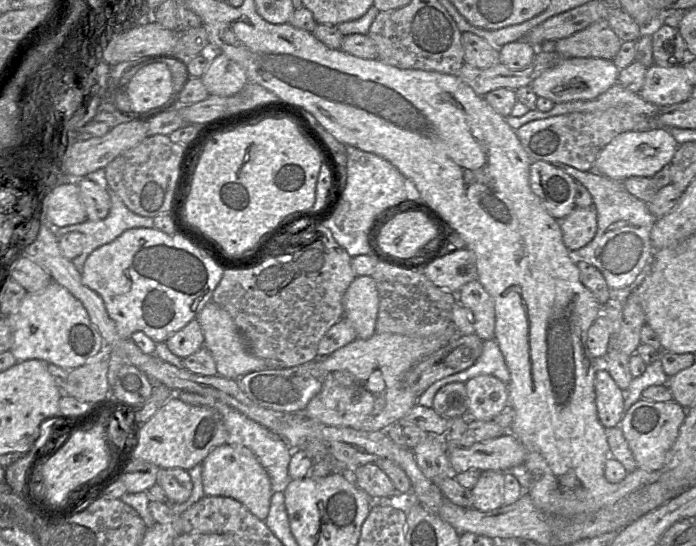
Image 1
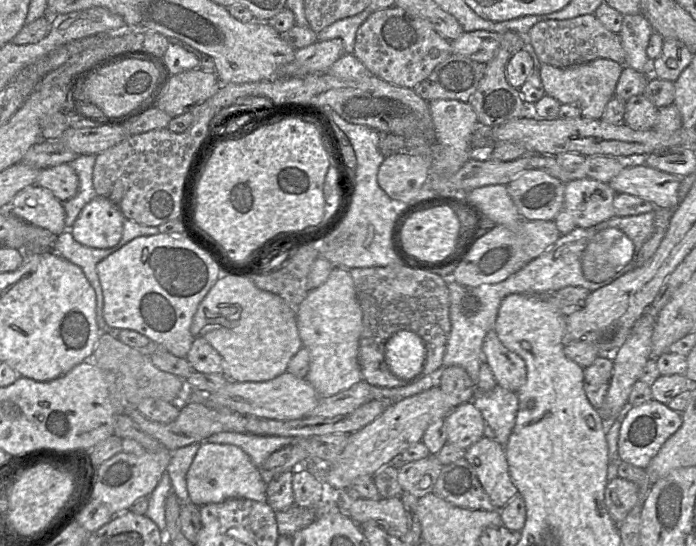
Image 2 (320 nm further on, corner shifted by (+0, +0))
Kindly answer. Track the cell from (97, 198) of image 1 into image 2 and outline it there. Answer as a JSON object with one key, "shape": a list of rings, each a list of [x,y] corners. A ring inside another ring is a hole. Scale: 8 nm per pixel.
{"shape":[[[62,163],[41,170],[34,185],[49,190],[58,200],[64,202],[77,194],[79,179],[67,163]]]}

